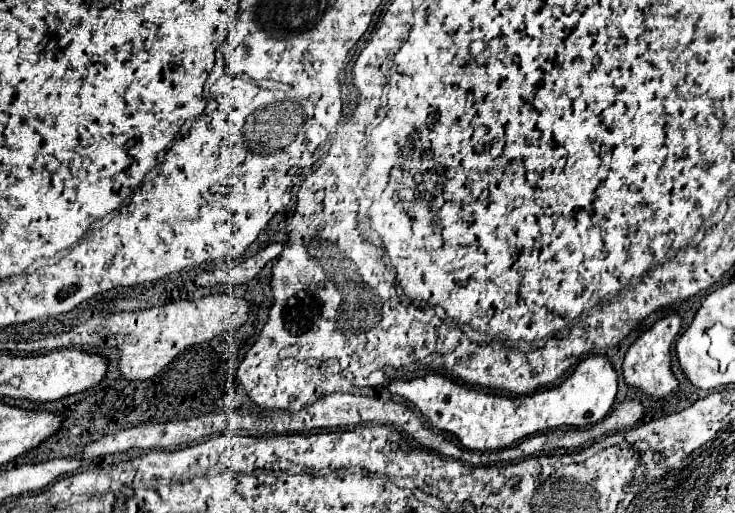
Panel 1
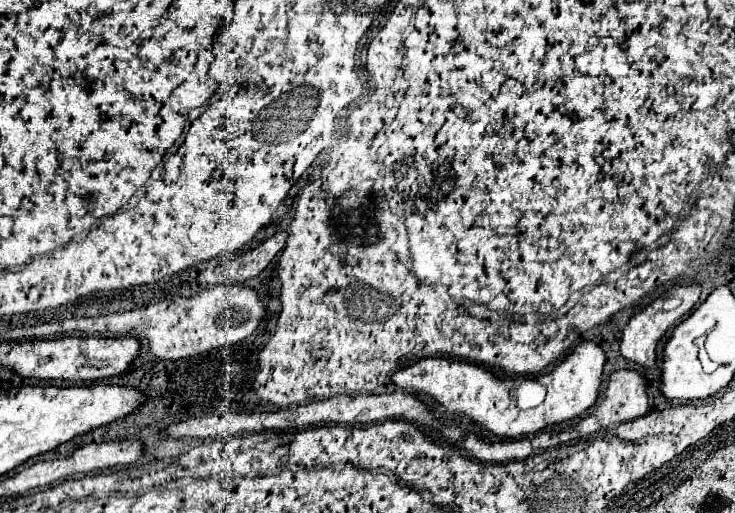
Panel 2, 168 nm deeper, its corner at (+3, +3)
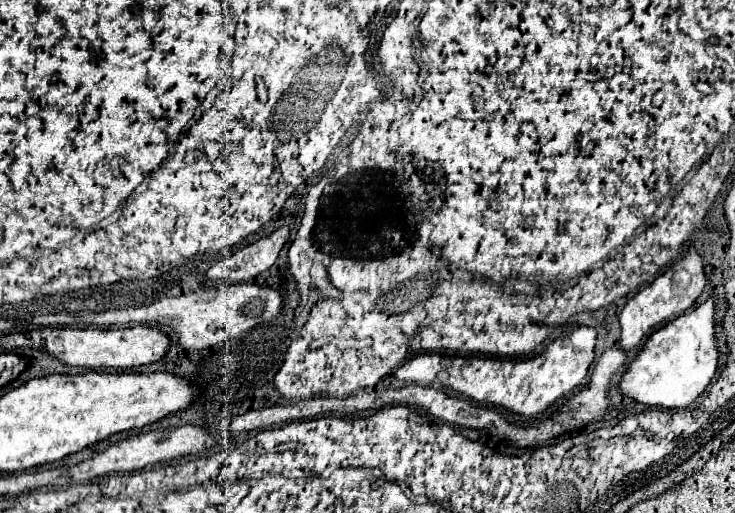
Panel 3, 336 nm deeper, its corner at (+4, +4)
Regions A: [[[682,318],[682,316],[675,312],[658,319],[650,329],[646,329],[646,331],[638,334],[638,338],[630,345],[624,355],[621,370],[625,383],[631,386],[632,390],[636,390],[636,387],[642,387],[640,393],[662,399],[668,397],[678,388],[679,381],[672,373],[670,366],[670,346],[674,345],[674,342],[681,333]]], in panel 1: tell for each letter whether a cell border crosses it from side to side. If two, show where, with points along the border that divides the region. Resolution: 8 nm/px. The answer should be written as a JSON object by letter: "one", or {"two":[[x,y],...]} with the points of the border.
{"A":"one"}

